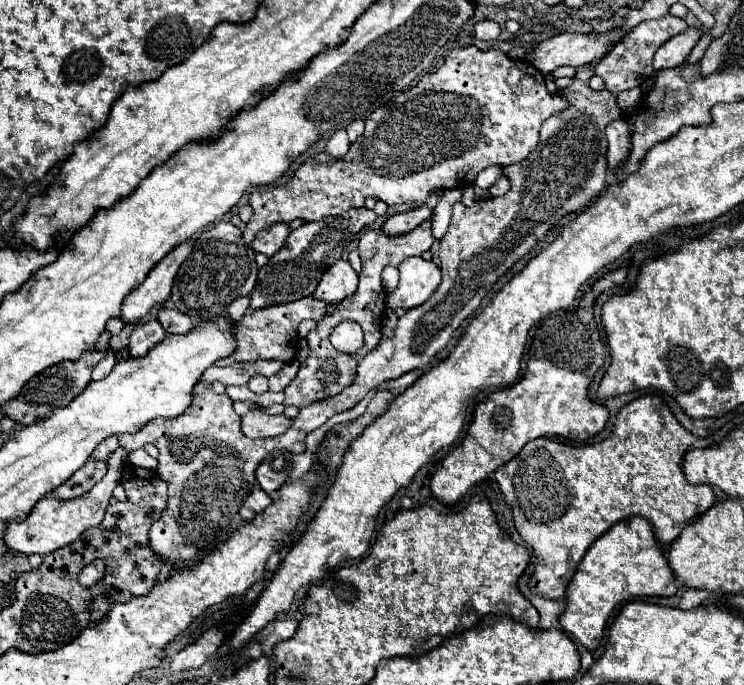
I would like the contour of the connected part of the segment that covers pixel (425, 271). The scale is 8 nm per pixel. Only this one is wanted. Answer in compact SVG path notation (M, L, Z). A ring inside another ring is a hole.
M406 258L400 266L398 288L388 294L390 308L416 308L428 300L440 284L440 268L424 258Z

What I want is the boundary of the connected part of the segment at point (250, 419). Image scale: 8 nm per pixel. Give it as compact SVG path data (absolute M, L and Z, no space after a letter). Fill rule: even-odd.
M257 404L254 408L242 416L242 434L248 438L272 438L282 434L290 426L290 418L284 414L280 416L268 416L258 409Z

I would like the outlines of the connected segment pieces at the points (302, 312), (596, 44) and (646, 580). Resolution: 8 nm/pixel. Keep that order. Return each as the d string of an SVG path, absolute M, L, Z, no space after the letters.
M308 296L308 298L302 298L302 300L296 300L296 302L290 302L290 304L278 304L278 306L266 306L262 310L248 310L244 314L244 318L238 322L236 326L236 342L238 342L238 348L232 356L228 358L222 358L216 362L216 366L230 366L234 362L256 362L256 360L280 360L280 362L286 362L282 366L282 370L274 376L270 376L268 380L264 376L254 376L250 382L248 382L248 388L254 392L254 394L262 394L268 390L268 384L270 384L270 390L272 392L282 392L290 380L296 376L298 368L300 368L300 362L294 360L296 358L296 352L298 352L298 336L296 336L296 330L298 330L298 324L306 318L310 320L320 320L326 316L326 304L318 302L316 298Z
M614 30L604 34L570 34L560 32L534 48L532 66L542 74L552 74L558 66L584 66L600 60L606 48L622 40Z
M632 516L616 522L588 548L568 586L568 606L560 624L580 644L584 644L588 650L594 650L602 640L606 620L614 606L638 596L674 596L676 590L676 576L654 536L652 522L642 516Z

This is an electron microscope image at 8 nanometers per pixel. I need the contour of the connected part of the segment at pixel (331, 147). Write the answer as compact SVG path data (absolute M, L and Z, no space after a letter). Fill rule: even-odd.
M338 130L334 132L334 136L328 140L326 144L326 152L332 156L332 158L344 158L346 152L350 148L350 140L348 140L348 134L346 130Z

